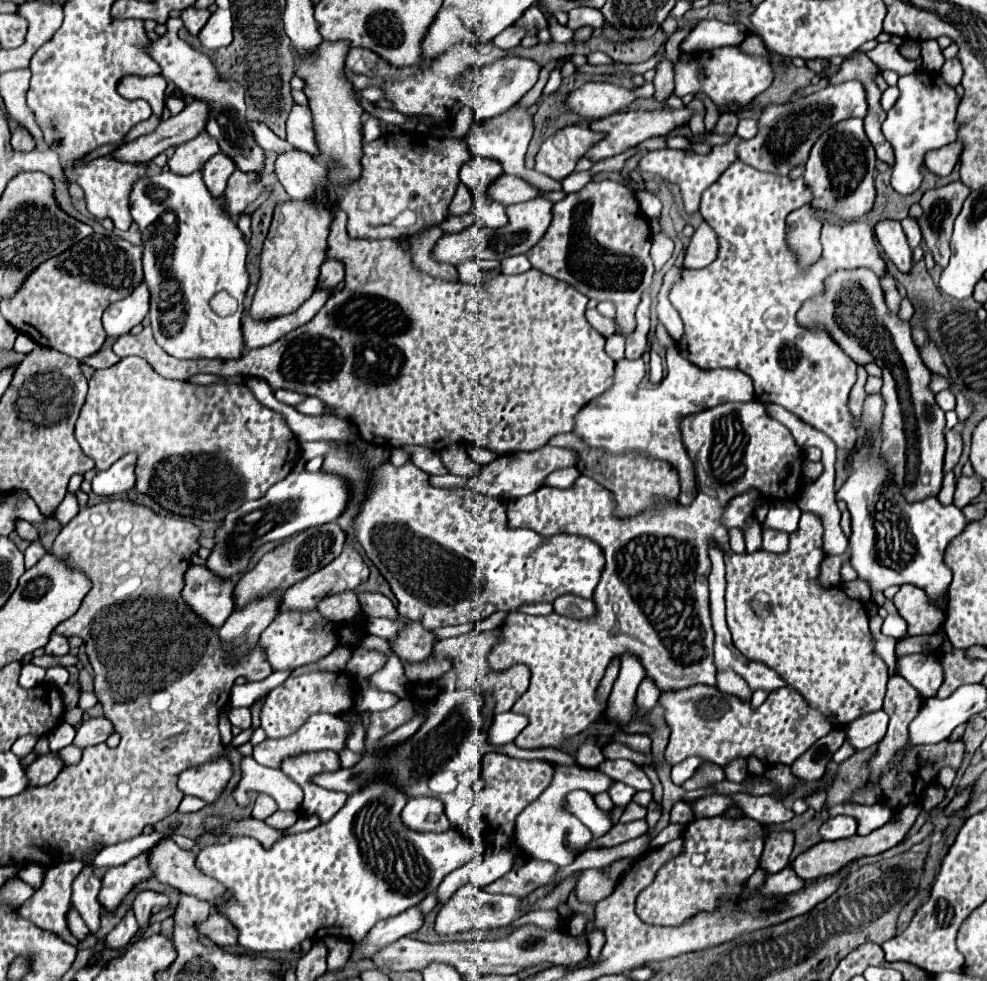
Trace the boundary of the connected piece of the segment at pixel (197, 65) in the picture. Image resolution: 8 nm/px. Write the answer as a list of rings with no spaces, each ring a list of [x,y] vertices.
[[[169,18],[166,22],[167,33],[151,41],[151,45],[147,47],[147,53],[151,59],[155,59],[161,69],[163,69],[163,77],[171,83],[175,83],[177,89],[181,89],[185,95],[191,95],[193,99],[205,101],[209,105],[209,117],[205,123],[205,131],[217,139],[221,153],[225,153],[239,171],[243,173],[261,173],[265,167],[265,153],[263,149],[257,145],[253,131],[249,127],[247,115],[245,115],[245,89],[239,81],[235,79],[223,79],[219,75],[219,71],[215,69],[215,65],[211,63],[211,59],[189,47],[185,41],[181,41],[178,36],[178,30],[183,27],[181,18]]]

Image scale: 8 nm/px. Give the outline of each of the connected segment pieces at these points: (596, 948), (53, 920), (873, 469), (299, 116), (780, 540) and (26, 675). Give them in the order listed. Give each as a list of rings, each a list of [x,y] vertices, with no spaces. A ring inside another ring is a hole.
[[[591,931],[587,933],[589,941],[589,958],[592,959],[592,963],[597,963],[600,959],[599,952],[601,951],[604,943],[605,937],[601,931]]]
[[[67,861],[67,863],[59,863],[57,867],[49,869],[45,873],[45,879],[43,879],[43,885],[35,891],[33,897],[29,897],[21,907],[19,907],[19,913],[33,921],[35,925],[39,925],[41,929],[45,931],[53,931],[57,937],[61,939],[67,939],[67,943],[75,945],[77,947],[77,939],[71,935],[69,927],[67,927],[67,911],[71,909],[71,883],[73,883],[73,877],[83,869],[83,861]]]
[[[879,437],[863,439],[853,459],[853,471],[837,491],[837,499],[843,499],[851,513],[851,565],[861,579],[871,583],[871,591],[911,583],[927,591],[929,599],[941,607],[945,589],[951,583],[951,569],[945,565],[945,549],[963,533],[969,521],[959,507],[941,505],[937,497],[909,503],[895,485],[887,461],[881,457],[879,441]],[[879,501],[889,501],[889,511],[879,511]]]
[[[295,105],[291,109],[291,115],[287,119],[287,141],[295,149],[309,153],[313,159],[319,157],[319,147],[315,141],[315,129],[313,129],[313,115],[307,107]]]
[[[763,529],[763,549],[773,553],[785,553],[789,547],[789,537],[785,531]]]
[[[27,663],[27,665],[23,665],[23,669],[21,669],[19,685],[21,685],[23,689],[33,689],[35,685],[39,685],[39,683],[43,681],[43,677],[45,677],[45,669]]]

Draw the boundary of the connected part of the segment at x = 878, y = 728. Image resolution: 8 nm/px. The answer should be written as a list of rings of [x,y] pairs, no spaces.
[[[883,709],[863,715],[846,726],[847,740],[855,749],[871,747],[887,733],[887,721],[889,717]]]

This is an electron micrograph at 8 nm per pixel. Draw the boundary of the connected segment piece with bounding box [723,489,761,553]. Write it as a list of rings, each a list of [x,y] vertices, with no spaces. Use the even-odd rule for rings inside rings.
[[[754,489],[733,498],[733,501],[725,507],[725,515],[727,517],[727,527],[737,527],[745,533],[745,545],[747,551],[759,551],[761,549],[761,525],[753,519],[755,504],[759,493]]]

